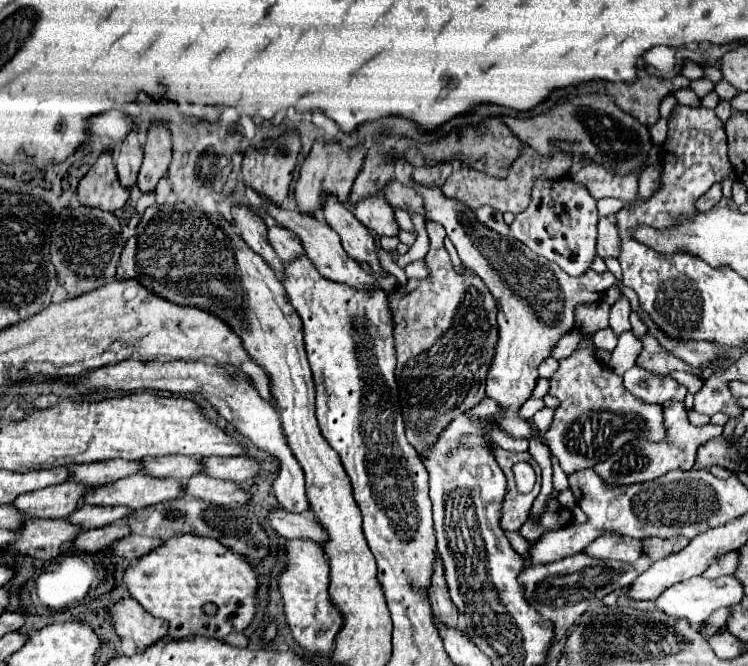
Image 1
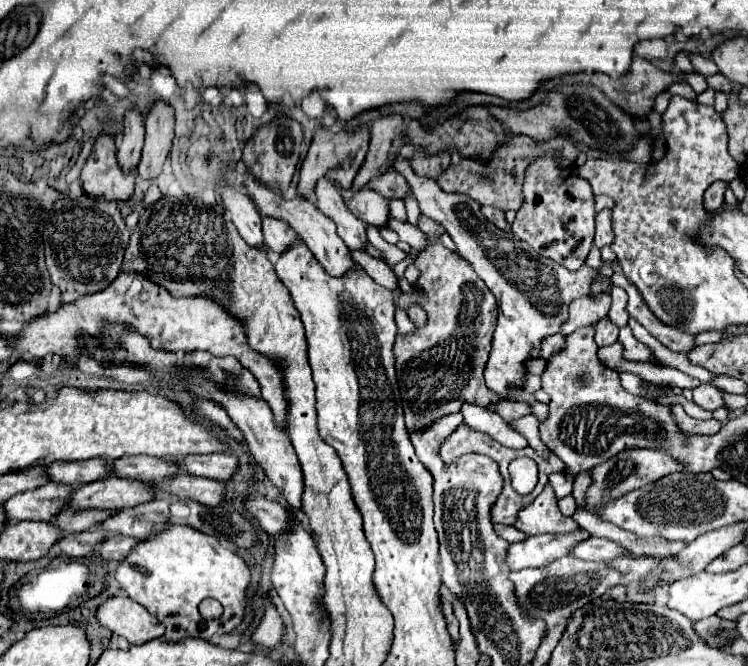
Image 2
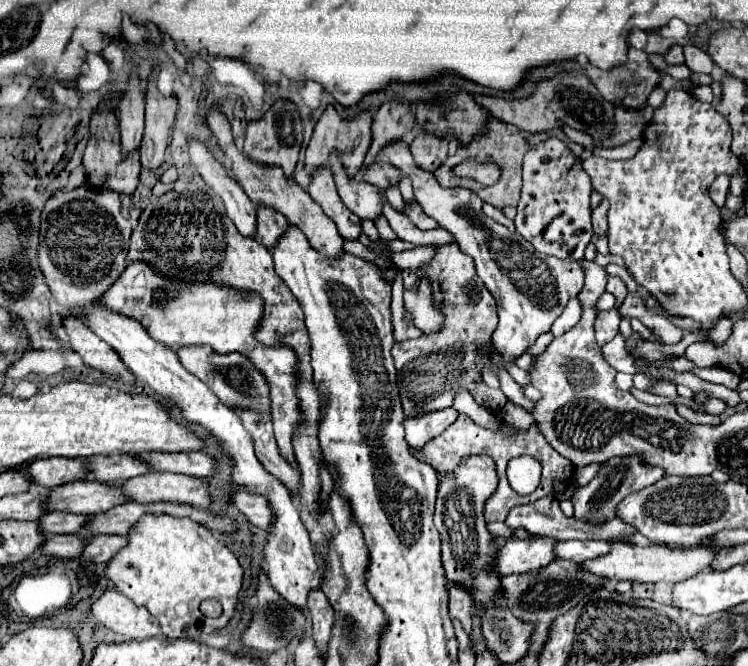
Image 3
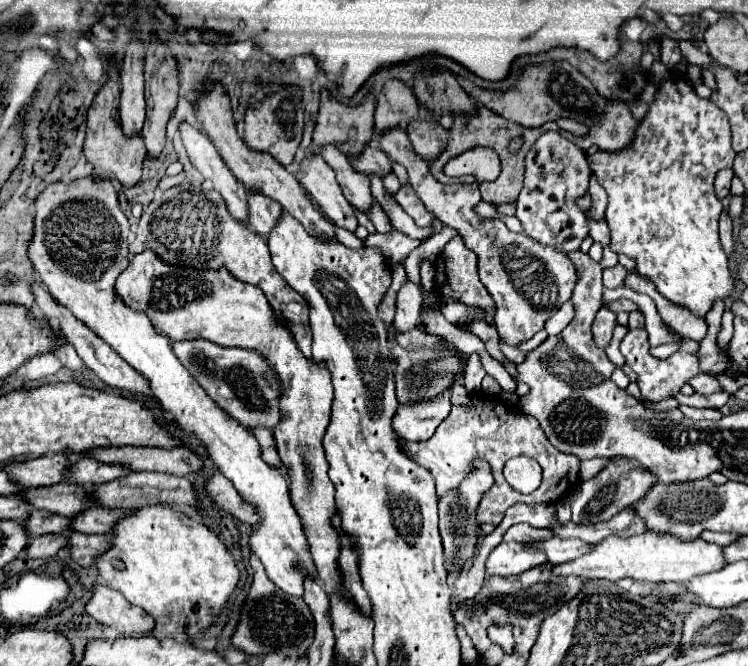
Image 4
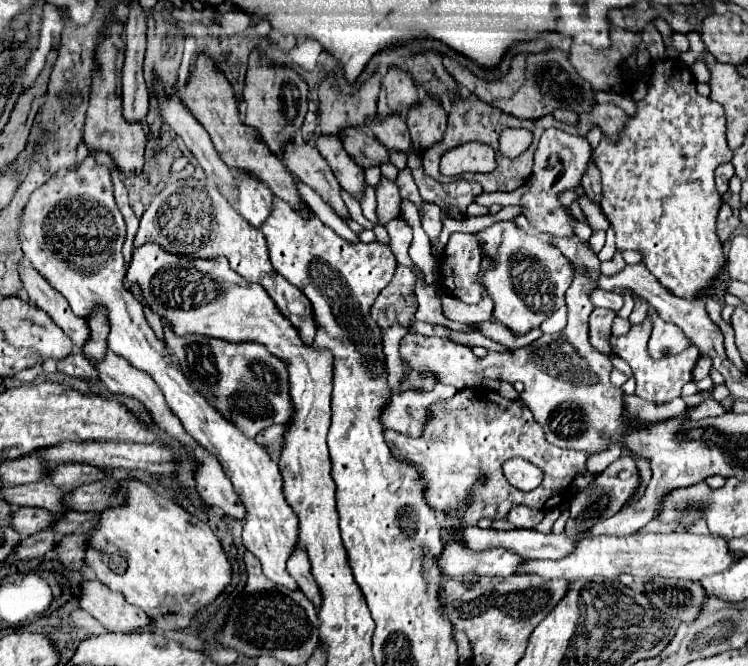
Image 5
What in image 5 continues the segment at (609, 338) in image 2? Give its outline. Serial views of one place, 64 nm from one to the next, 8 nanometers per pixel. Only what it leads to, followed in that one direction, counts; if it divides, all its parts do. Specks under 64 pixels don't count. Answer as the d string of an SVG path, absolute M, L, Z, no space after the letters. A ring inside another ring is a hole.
M594 308L590 314L590 344L602 354L610 354L608 334L614 316L616 314L612 310L604 310L604 308Z

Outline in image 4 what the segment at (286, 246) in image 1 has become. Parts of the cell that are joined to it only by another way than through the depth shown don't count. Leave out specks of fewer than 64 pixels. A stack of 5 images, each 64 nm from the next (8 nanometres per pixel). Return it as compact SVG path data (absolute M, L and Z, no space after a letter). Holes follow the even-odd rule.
M246 190L246 200L248 200L248 228L266 236L268 230L272 230L272 226L276 224L274 218L280 218L282 214L282 206L264 196L262 192L258 194L258 190Z

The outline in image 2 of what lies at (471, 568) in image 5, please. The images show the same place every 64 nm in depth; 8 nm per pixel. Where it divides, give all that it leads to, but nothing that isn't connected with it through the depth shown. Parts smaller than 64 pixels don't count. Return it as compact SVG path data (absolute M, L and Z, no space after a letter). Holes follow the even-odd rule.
M580 530L580 534L538 534L524 538L522 542L512 542L506 554L506 564L512 572L524 570L524 568L542 568L548 566L548 562L554 562L560 556L566 556L572 546L590 534L586 530Z

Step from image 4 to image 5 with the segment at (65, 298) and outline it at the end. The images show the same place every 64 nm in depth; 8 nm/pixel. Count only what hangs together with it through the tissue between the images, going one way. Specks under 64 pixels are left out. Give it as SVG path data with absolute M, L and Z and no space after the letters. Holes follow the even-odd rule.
M92 152L60 180L48 180L36 188L20 218L24 258L44 274L60 294L64 294L74 314L86 316L96 304L108 308L110 350L126 358L134 368L150 374L188 434L218 458L224 474L234 484L234 490L246 508L246 516L242 520L244 546L260 560L266 578L294 590L298 586L286 572L286 560L298 544L298 518L280 494L278 464L268 458L252 438L244 438L232 422L220 418L220 414L216 414L216 410L212 410L212 406L204 402L204 396L192 386L176 358L164 350L164 342L156 338L144 318L142 304L124 288L124 236L126 224L112 196L110 168L100 164Z

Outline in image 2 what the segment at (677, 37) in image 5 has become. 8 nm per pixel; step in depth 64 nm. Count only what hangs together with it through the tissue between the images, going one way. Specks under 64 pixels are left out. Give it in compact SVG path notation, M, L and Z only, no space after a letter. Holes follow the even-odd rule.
M688 52L688 58L690 58L694 70L696 70L698 74L702 74L702 76L710 76L710 74L716 74L716 72L718 72L716 64L714 64L710 58L704 58L702 54L692 54L692 52Z

